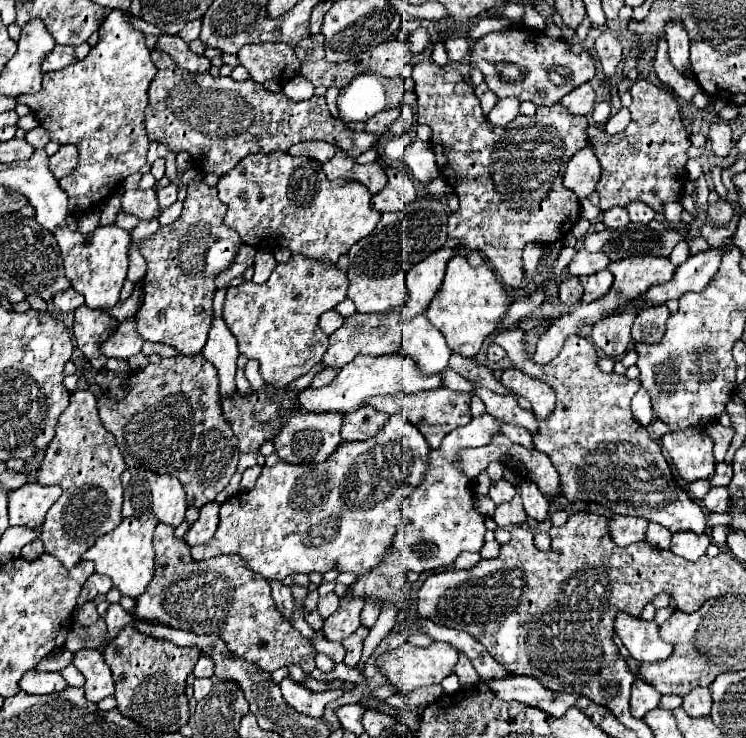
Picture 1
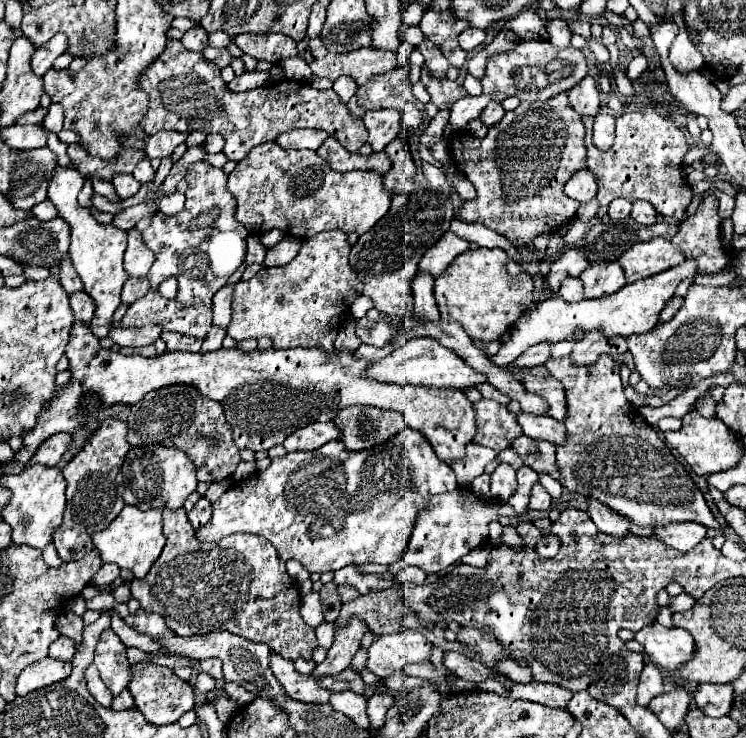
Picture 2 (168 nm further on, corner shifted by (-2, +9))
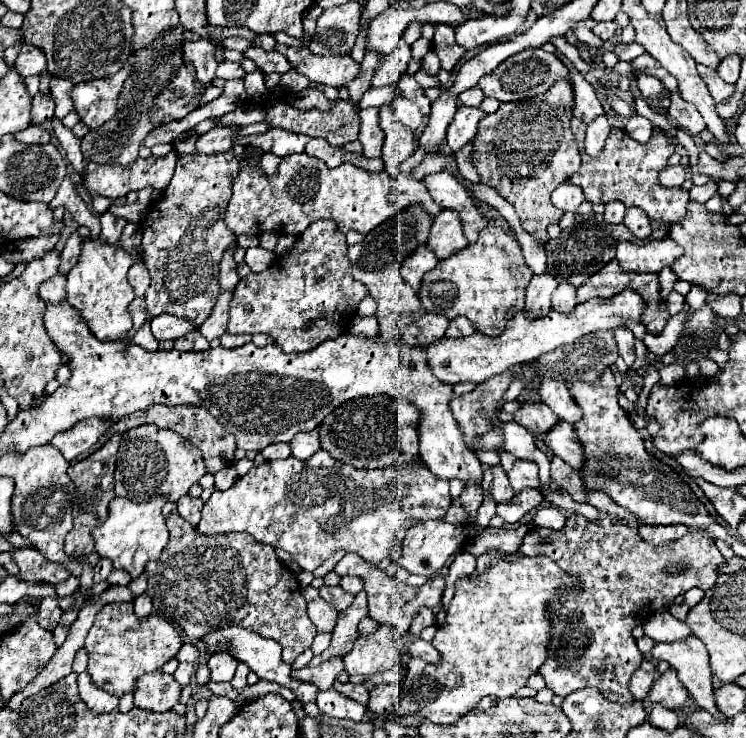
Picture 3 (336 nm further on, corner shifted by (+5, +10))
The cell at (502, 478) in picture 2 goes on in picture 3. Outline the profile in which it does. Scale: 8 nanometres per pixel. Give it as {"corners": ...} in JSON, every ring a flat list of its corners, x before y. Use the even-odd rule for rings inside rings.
{"corners":[[493,466,493,474,495,474,495,480,491,486,491,494,493,494,495,502,509,502,515,494,513,494,513,488,507,480,505,470,501,466]]}

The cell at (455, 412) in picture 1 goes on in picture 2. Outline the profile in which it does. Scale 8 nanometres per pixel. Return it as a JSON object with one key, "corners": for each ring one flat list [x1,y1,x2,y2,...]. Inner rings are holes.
{"corners":[[74,323,72,331,70,331,70,343,66,345,66,357,70,359,70,371,72,371,70,385,50,401,50,405,46,407,46,411,42,411,42,415,38,415,38,423,36,423,34,431,30,431,30,435,22,437,24,449,14,455,14,461,18,461,18,463,26,463,34,455,38,445,44,439,48,439,50,435,60,433,60,431,74,431,84,423,84,419,78,417,78,409,76,409,82,393,86,393,86,391,98,393,100,399,104,401,104,405,114,405,114,403,130,405,130,403,136,403,138,399,142,399,148,391,154,391,154,389,160,389,166,385,176,385,176,383,194,385,208,399,220,401,224,407,226,419,234,429,236,445,240,449,250,449,254,453,282,443,286,439,286,435,294,433,298,427,304,427,306,423,332,421,344,407,350,407,350,405,370,405,370,407,392,409,392,411,402,413,410,427,414,427,426,435,426,439,430,441,432,449,440,461,458,459,458,455,462,455,462,451,464,451,464,445,472,441,474,431,476,431,476,411,474,411,474,405,466,399,462,389,392,385,392,383,374,383,374,379,362,379,362,367,366,367,366,363,370,363,370,361,354,359,352,351,326,353,322,349,302,349,302,347,266,349,260,353,258,351,242,353,240,349,220,349,220,351,206,353,206,355,184,353,184,351,168,353,166,351,164,355,148,359,148,357,140,357,140,355,120,355,120,353,112,353,108,349,102,349,98,345,98,337,94,337,94,333,88,327,82,327,82,323]]}

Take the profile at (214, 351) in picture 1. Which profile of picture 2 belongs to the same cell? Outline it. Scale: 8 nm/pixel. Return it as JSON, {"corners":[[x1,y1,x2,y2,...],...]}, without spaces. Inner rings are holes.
{"corners":[[234,285,222,287,222,289,214,295,214,299,212,299,212,321,214,321,216,327,228,329,228,325,230,325,230,319,232,319,232,317,230,317,230,313,232,313,232,309,230,309,232,287,234,287]]}

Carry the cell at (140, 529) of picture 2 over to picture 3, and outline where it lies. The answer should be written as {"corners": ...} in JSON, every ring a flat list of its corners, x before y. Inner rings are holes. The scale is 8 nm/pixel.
{"corners":[[165,496,151,498,149,502,141,502,141,504,135,504,127,498,115,498,109,504,109,518,93,530,97,554,109,558,115,568,129,572,133,578,141,576,147,562,157,560,161,556,161,550,169,542,169,530,161,514,165,502,167,502]]}

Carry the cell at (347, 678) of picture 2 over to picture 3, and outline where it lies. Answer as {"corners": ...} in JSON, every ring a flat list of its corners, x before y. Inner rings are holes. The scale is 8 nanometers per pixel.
{"corners":[[335,682,333,686,335,686,337,692,353,698,355,702,359,702,359,704,363,704,363,706,369,704,369,690,365,688,365,684,351,684,351,682,341,684,341,682]]}

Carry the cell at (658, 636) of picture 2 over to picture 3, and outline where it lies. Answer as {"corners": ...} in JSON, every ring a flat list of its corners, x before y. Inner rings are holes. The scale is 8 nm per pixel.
{"corners":[[689,636,679,642,657,642,651,650,653,660,667,660,677,670,679,680,689,690,699,708,711,712,717,720,725,720,715,704,713,672,709,666,709,652,697,636]]}

